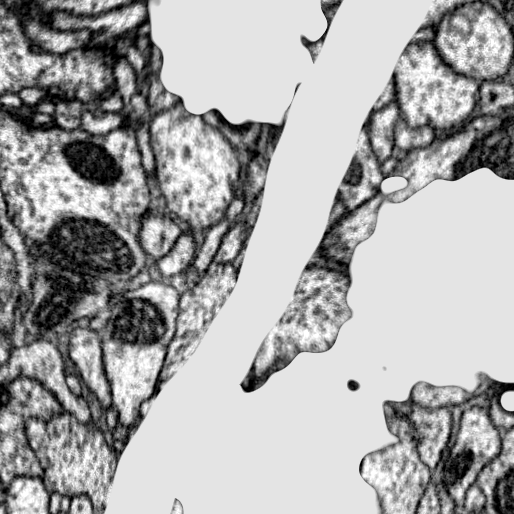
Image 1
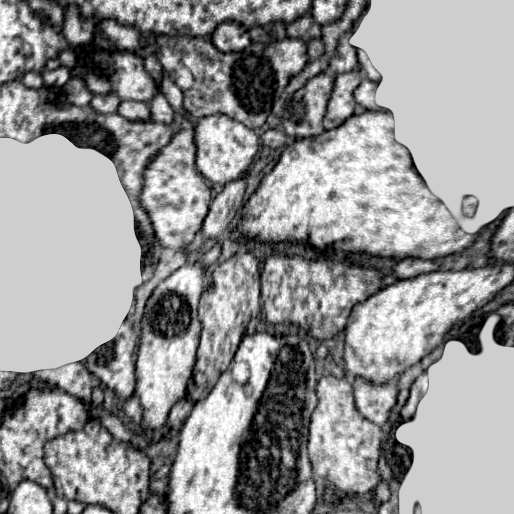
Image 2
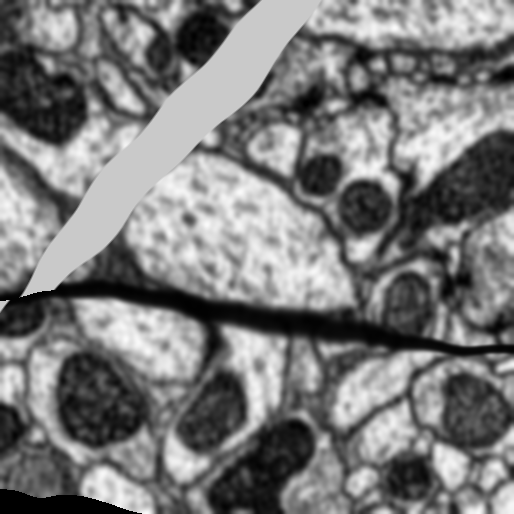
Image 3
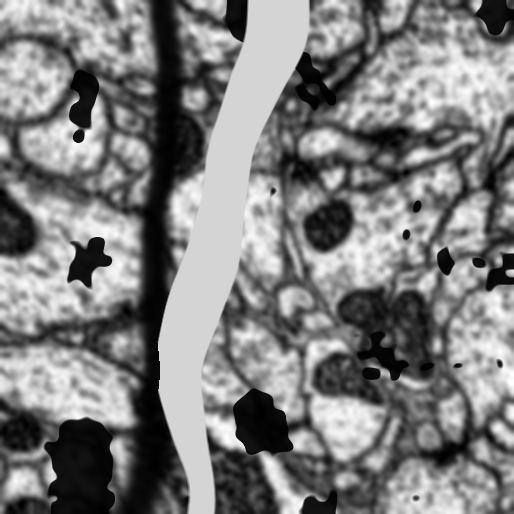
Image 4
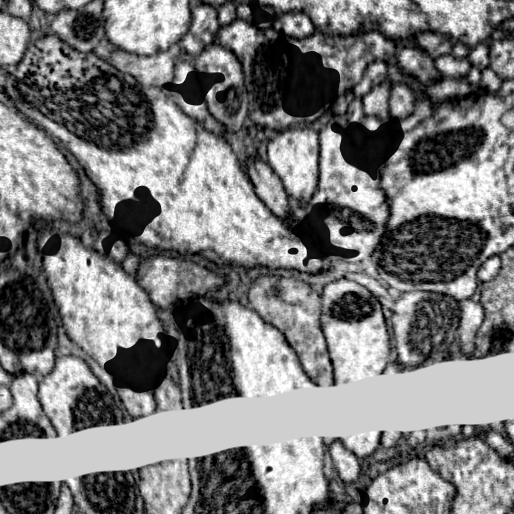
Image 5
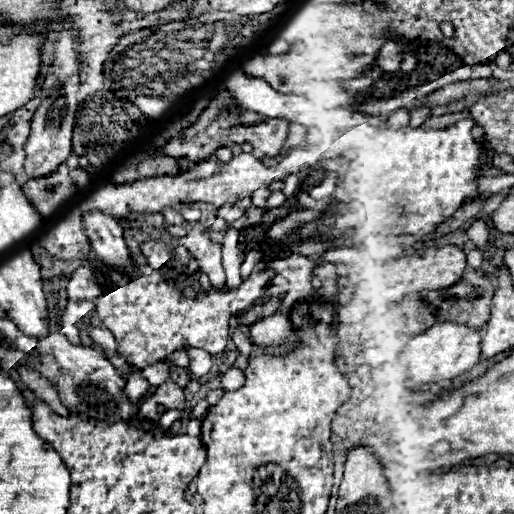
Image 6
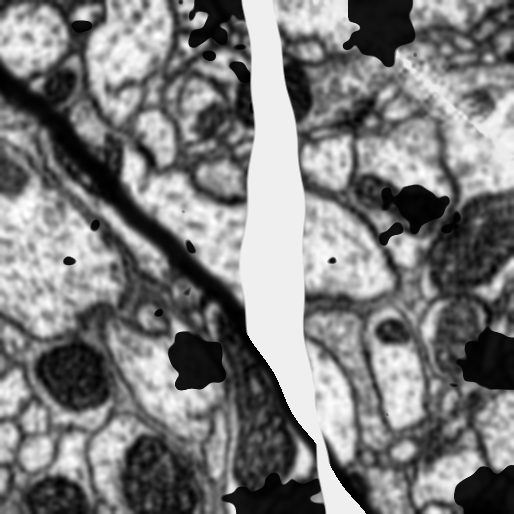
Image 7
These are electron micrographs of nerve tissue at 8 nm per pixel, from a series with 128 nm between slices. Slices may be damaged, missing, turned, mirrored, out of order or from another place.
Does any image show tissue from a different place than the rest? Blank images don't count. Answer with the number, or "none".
6

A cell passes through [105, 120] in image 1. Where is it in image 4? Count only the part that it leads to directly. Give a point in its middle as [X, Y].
[333, 178]

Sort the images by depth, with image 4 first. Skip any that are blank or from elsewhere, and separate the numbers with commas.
4, 1, 2, 5, 7, 3

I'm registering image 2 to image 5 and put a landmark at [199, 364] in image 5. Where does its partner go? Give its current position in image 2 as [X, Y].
[299, 374]

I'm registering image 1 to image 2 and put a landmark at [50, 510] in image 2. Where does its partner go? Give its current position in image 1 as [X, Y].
[45, 505]

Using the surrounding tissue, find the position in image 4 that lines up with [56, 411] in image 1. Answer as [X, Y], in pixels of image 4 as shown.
[457, 458]

